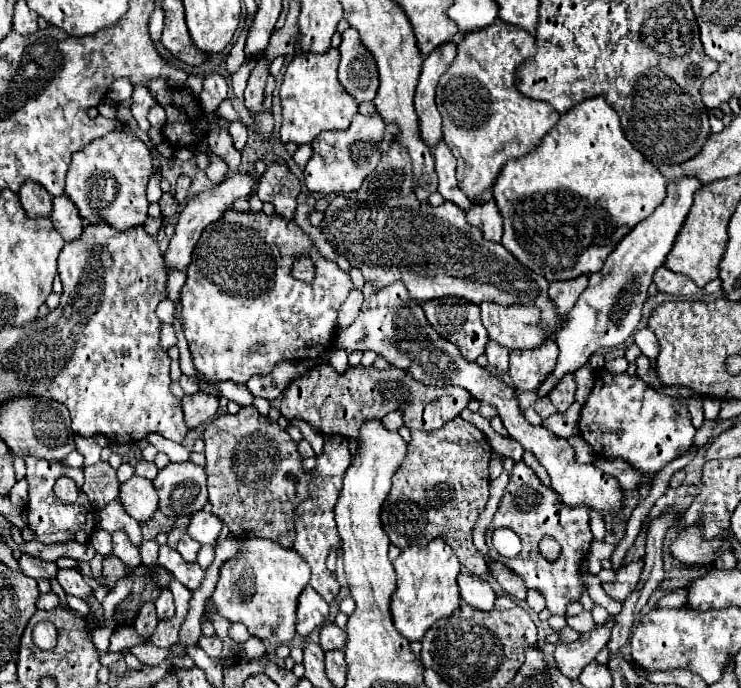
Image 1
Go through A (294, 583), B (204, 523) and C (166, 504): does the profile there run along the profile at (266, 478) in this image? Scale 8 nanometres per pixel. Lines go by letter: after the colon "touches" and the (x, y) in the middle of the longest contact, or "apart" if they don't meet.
A: touches (268, 539)
B: touches (216, 515)
C: touches (206, 486)

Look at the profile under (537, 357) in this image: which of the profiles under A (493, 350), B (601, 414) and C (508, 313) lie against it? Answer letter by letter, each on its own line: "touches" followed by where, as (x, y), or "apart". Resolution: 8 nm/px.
A: touches (508, 360)
B: apart
C: touches (533, 348)

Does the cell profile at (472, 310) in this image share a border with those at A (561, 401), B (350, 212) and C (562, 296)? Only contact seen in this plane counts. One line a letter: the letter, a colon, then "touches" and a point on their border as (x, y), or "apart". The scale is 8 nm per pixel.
A: apart
B: touches (451, 295)
C: apart

